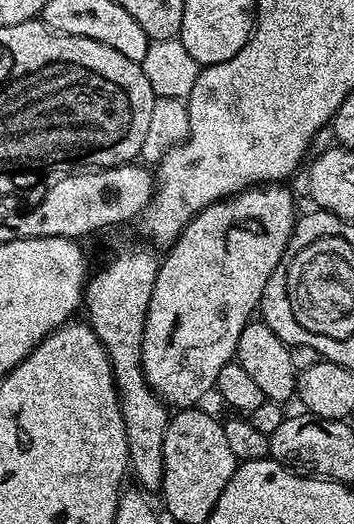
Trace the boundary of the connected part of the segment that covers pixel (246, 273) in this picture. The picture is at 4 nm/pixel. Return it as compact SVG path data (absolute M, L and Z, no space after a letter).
M261 184L259 186L250 186L247 190L242 190L231 198L224 198L220 202L215 202L207 206L205 210L199 210L191 220L184 226L183 232L176 237L175 242L167 247L166 253L160 262L160 270L154 280L154 292L150 296L150 308L146 316L146 328L142 332L142 368L150 388L161 398L164 403L172 408L192 408L200 402L209 393L213 393L218 372L226 368L228 362L233 361L238 348L238 336L242 336L242 328L259 311L262 292L266 292L266 280L274 276L274 268L278 268L278 260L282 260L282 252L286 252L286 244L290 240L292 230L296 226L298 209L296 202L292 199L292 194L287 190L284 184Z

